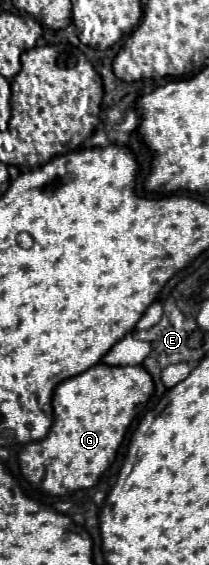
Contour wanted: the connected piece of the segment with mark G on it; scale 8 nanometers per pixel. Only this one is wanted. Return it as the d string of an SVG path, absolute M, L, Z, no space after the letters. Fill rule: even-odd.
M95 364L79 376L63 380L53 392L53 416L55 422L43 440L29 442L19 452L19 466L25 480L49 496L67 496L75 490L93 488L101 474L109 468L115 452L131 424L131 420L141 412L153 394L153 380L143 366L107 366Z

